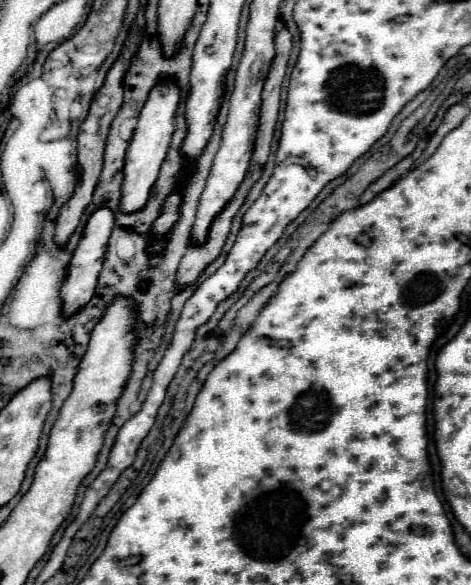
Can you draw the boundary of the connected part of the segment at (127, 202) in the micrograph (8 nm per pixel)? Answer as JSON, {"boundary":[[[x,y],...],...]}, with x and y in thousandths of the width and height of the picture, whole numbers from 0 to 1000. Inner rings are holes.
{"boundary":[[[342,135],[321,152],[316,169],[299,186],[299,197],[295,197],[295,207],[287,217],[287,231],[274,244],[270,268],[265,268],[265,309],[261,309],[261,340],[257,340],[257,357],[265,364],[304,357],[316,340],[316,326],[333,306],[338,285],[355,265],[363,231],[372,224],[372,197],[376,197],[380,173],[384,173],[380,145],[363,135]]]}

